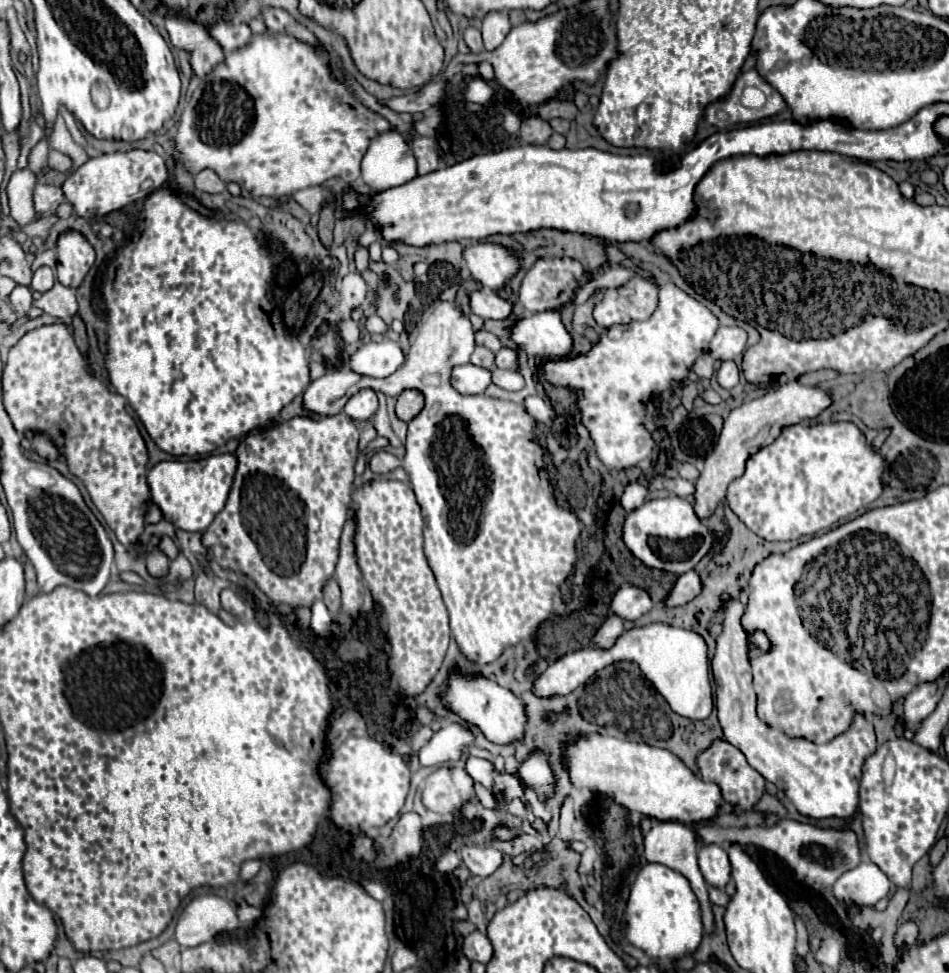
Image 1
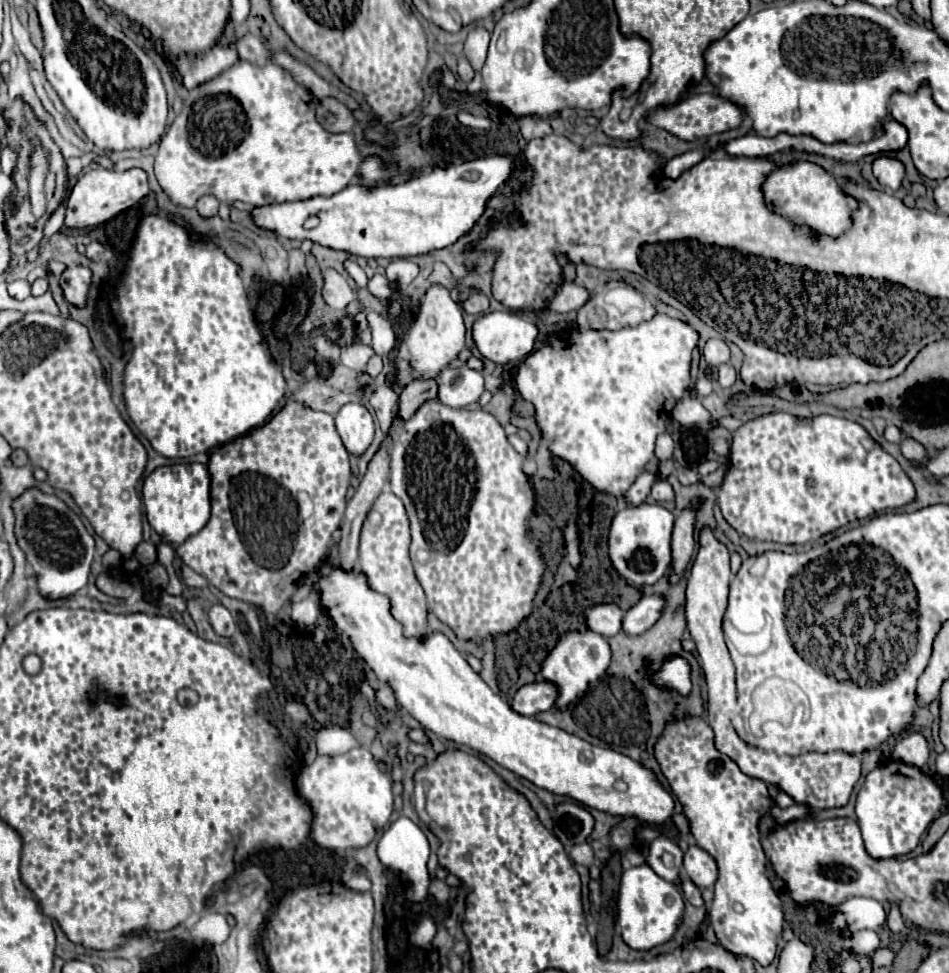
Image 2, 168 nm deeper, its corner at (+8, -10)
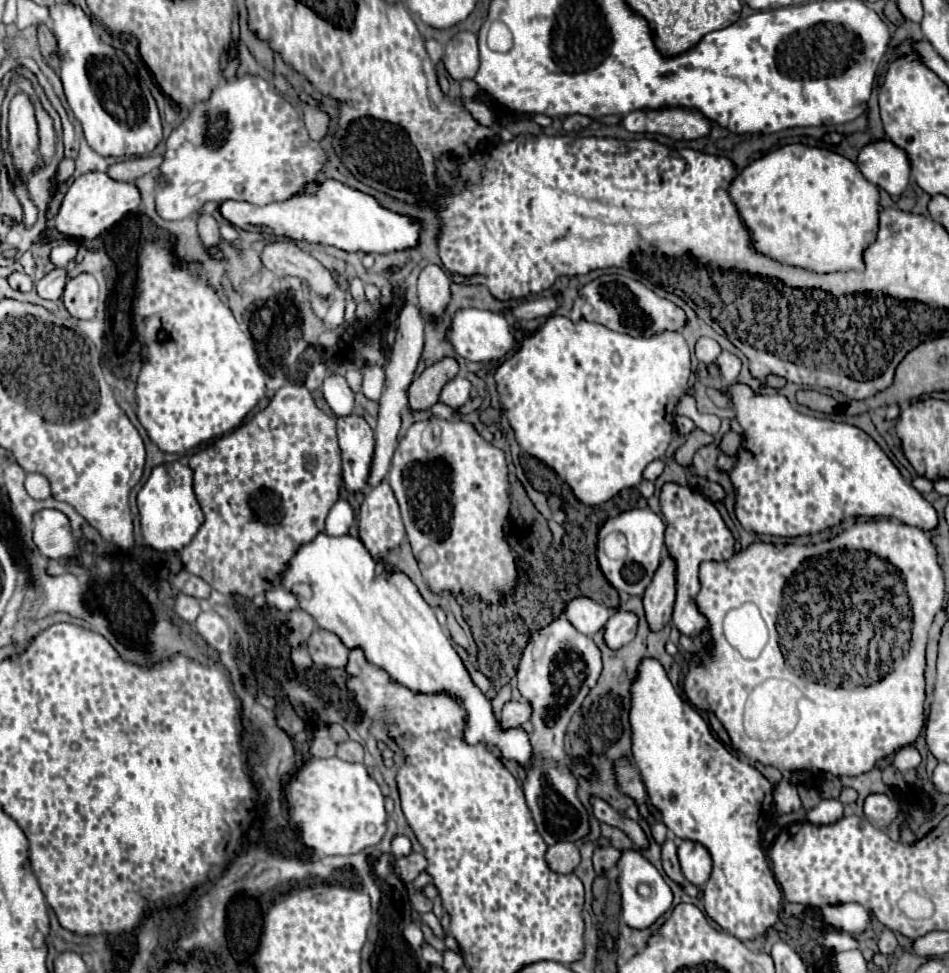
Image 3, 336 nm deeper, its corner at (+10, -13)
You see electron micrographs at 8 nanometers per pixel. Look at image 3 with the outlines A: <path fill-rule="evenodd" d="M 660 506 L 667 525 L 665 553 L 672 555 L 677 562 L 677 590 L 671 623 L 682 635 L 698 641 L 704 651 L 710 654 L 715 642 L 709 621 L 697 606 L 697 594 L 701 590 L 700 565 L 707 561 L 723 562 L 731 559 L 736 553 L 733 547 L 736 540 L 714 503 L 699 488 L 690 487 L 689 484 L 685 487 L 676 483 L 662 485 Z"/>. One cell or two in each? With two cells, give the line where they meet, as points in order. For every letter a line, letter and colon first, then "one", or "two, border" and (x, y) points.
A: one

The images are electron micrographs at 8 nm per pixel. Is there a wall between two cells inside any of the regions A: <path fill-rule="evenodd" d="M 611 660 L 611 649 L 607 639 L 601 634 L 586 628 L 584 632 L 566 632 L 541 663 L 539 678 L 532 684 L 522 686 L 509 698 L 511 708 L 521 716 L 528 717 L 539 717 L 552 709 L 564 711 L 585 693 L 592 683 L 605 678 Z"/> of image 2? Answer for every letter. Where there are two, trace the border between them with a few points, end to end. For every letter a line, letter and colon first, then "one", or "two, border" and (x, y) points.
A: two, border (538, 678), (550, 681), (556, 687), (554, 708)

